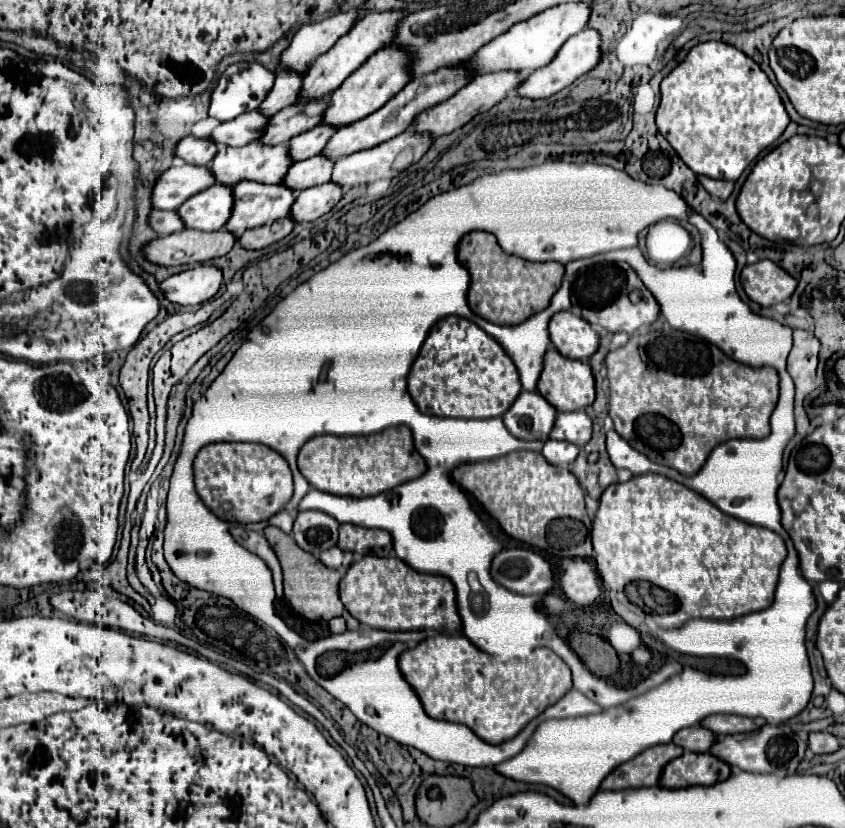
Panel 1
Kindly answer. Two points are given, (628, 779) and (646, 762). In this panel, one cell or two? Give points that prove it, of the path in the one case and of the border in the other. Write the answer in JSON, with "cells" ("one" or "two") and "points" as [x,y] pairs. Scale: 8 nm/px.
{"cells":"one","points":[[637,770]]}

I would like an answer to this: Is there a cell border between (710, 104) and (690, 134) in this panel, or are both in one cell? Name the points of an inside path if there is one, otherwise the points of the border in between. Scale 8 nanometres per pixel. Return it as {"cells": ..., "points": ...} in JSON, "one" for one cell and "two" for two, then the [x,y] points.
{"cells":"one","points":[[713,120]]}

